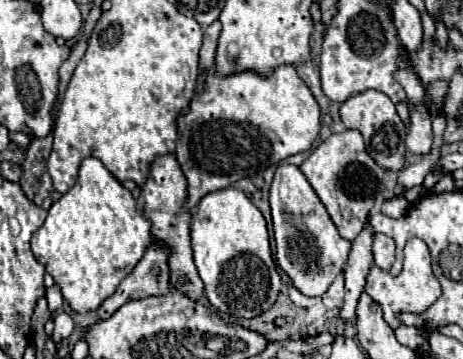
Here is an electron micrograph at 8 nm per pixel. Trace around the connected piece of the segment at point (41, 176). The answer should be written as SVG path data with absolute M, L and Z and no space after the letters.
M52 134L46 138L34 138L30 148L26 150L26 162L22 164L22 178L20 186L24 194L38 204L40 208L48 210L52 206L52 180L46 172L46 160L52 150Z

